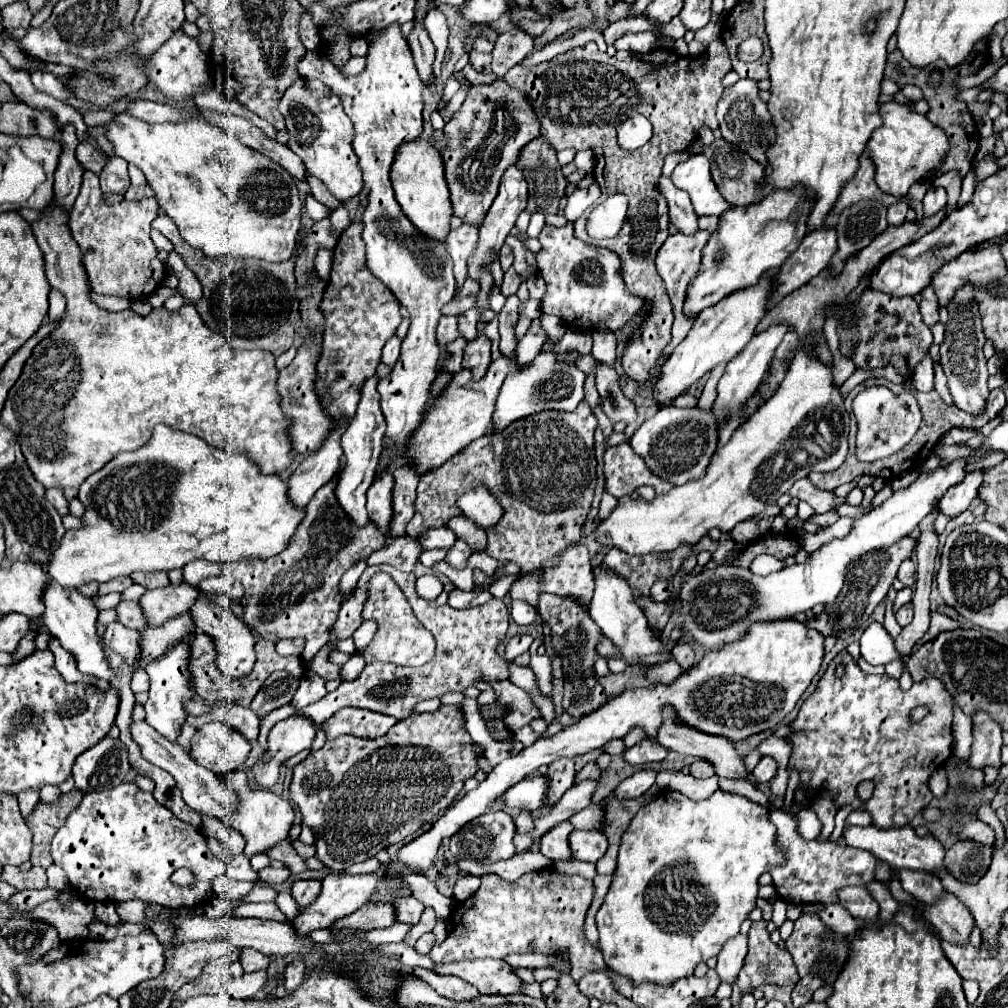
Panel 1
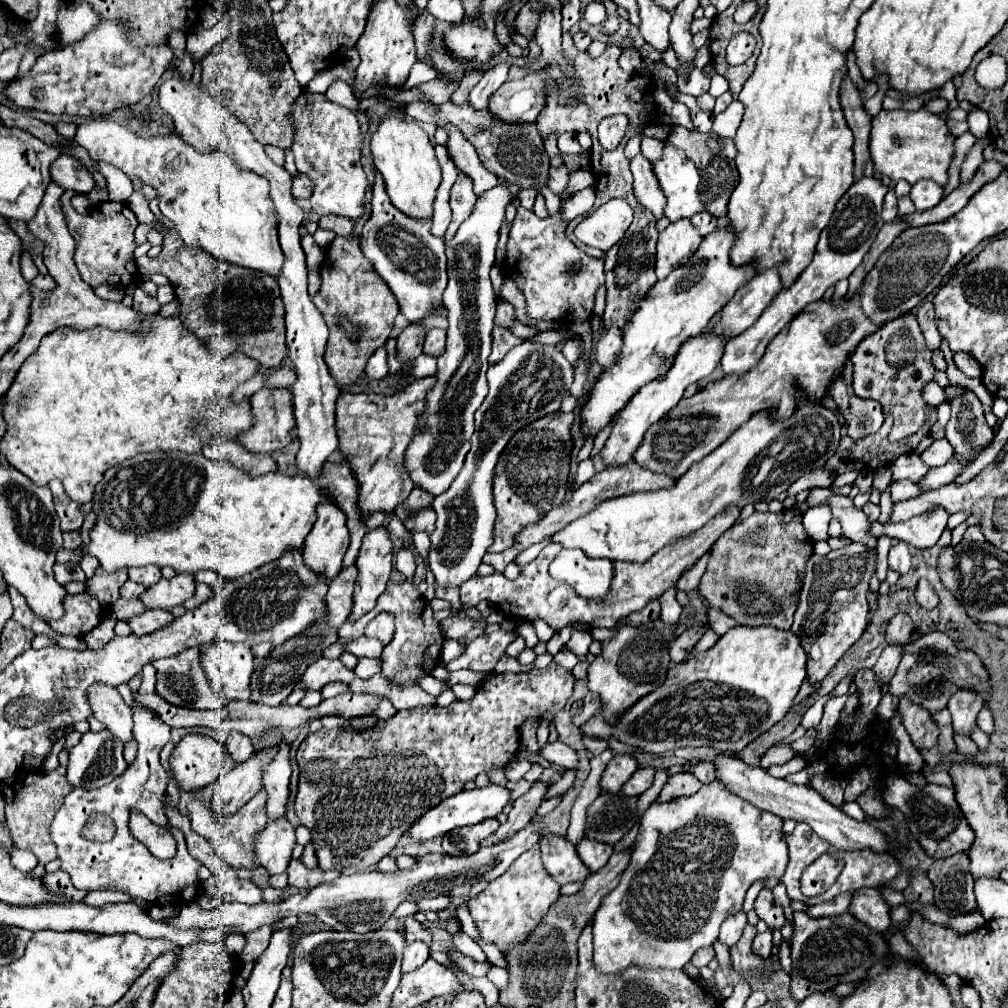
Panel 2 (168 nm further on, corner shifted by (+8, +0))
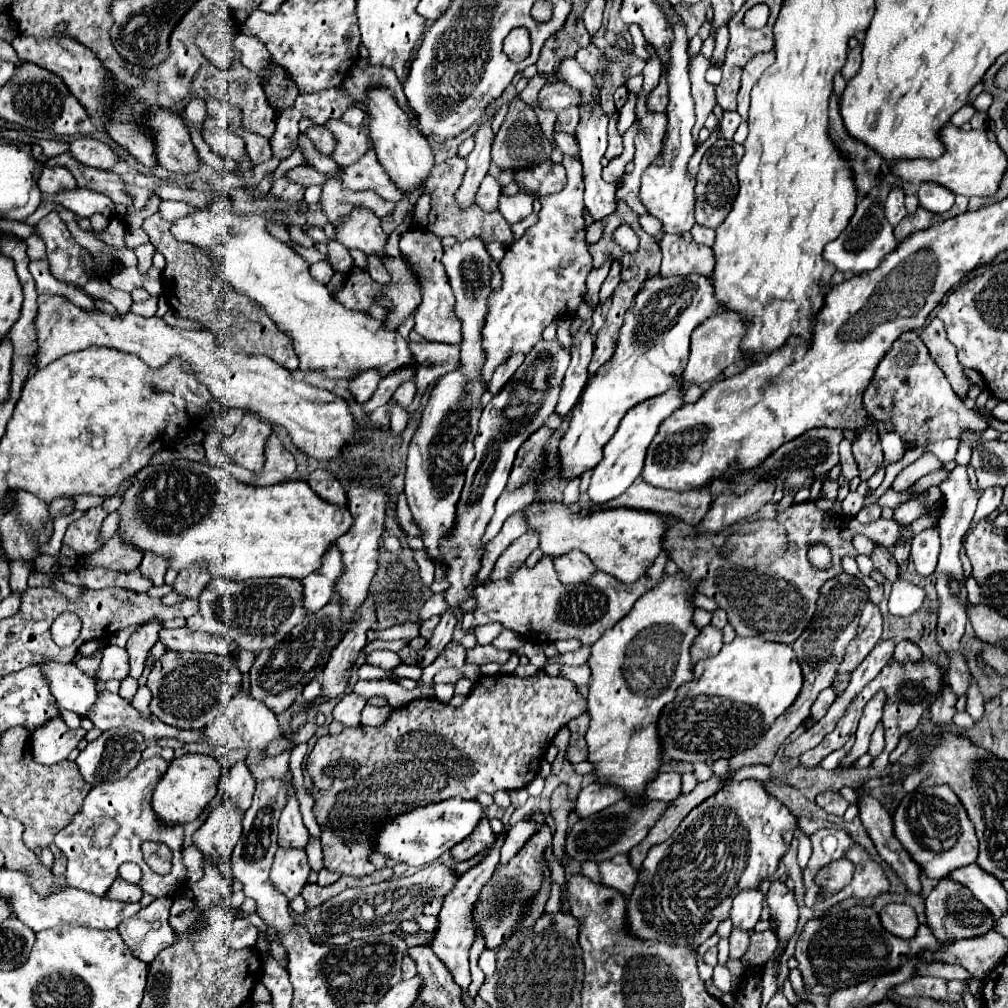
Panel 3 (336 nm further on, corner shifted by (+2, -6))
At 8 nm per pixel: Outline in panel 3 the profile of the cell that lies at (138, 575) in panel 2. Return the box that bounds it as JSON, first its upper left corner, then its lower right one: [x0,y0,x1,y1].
[140,552,170,586]

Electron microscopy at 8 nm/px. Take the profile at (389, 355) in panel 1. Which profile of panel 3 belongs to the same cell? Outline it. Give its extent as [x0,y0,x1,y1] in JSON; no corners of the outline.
[348,370,380,404]

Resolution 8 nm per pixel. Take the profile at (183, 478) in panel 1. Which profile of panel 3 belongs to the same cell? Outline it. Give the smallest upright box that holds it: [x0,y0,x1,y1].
[120,460,354,580]

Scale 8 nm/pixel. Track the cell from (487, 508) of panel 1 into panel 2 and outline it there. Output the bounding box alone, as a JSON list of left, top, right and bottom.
[430,342,574,586]

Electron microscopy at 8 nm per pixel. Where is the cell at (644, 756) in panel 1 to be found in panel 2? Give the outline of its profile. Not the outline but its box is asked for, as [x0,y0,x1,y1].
[600,754,638,792]

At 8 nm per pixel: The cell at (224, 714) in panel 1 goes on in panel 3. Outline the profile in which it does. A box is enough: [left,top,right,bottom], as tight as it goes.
[226,762,256,814]

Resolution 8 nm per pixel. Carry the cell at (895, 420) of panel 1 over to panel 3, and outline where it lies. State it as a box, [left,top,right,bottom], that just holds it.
[864,332,988,448]

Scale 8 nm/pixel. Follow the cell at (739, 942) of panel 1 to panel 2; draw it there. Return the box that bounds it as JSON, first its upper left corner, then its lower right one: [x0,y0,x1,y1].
[718,912,746,948]

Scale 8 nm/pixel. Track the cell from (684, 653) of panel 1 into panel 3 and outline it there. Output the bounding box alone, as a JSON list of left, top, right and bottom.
[692,626,722,660]

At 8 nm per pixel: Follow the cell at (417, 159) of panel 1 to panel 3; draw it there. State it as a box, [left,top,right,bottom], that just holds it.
[366,88,434,192]

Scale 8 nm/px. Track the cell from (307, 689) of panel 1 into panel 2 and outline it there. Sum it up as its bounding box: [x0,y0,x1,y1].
[300,688,322,708]

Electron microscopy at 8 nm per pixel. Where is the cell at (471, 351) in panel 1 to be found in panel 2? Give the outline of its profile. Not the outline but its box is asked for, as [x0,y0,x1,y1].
[406,184,512,496]

